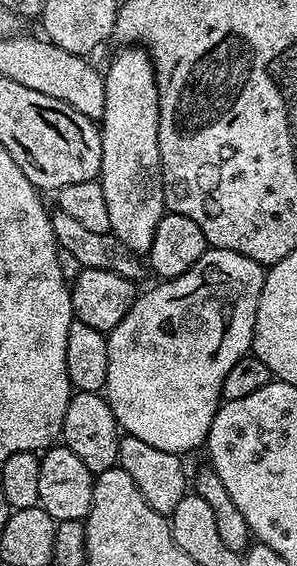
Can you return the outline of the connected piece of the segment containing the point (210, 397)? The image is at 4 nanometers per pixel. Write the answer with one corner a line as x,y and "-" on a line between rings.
208,248
207,252
176,277
160,280
159,285
136,296
125,319
107,334
109,371
105,396
111,405
120,430
128,437
136,437
157,447
187,455
190,449
204,444
207,432
219,410
225,375
242,357
251,353
253,327
257,319
257,303
265,276
264,266
249,255
228,249

